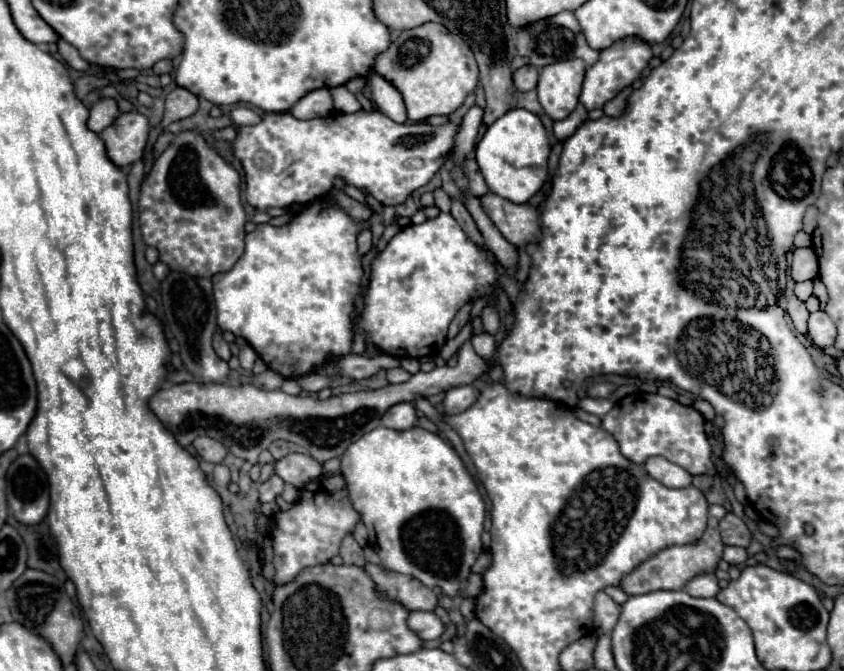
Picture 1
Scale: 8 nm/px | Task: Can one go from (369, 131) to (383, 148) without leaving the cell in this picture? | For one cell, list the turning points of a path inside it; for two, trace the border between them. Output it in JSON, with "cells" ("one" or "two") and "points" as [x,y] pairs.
{"cells":"one","points":[[378,141]]}

